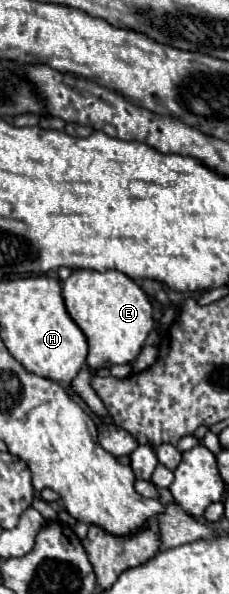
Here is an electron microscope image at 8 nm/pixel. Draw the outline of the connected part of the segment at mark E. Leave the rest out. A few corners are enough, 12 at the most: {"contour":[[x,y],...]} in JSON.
{"contour":[[74,270],[68,314],[92,370],[134,362],[154,310],[118,270]]}

